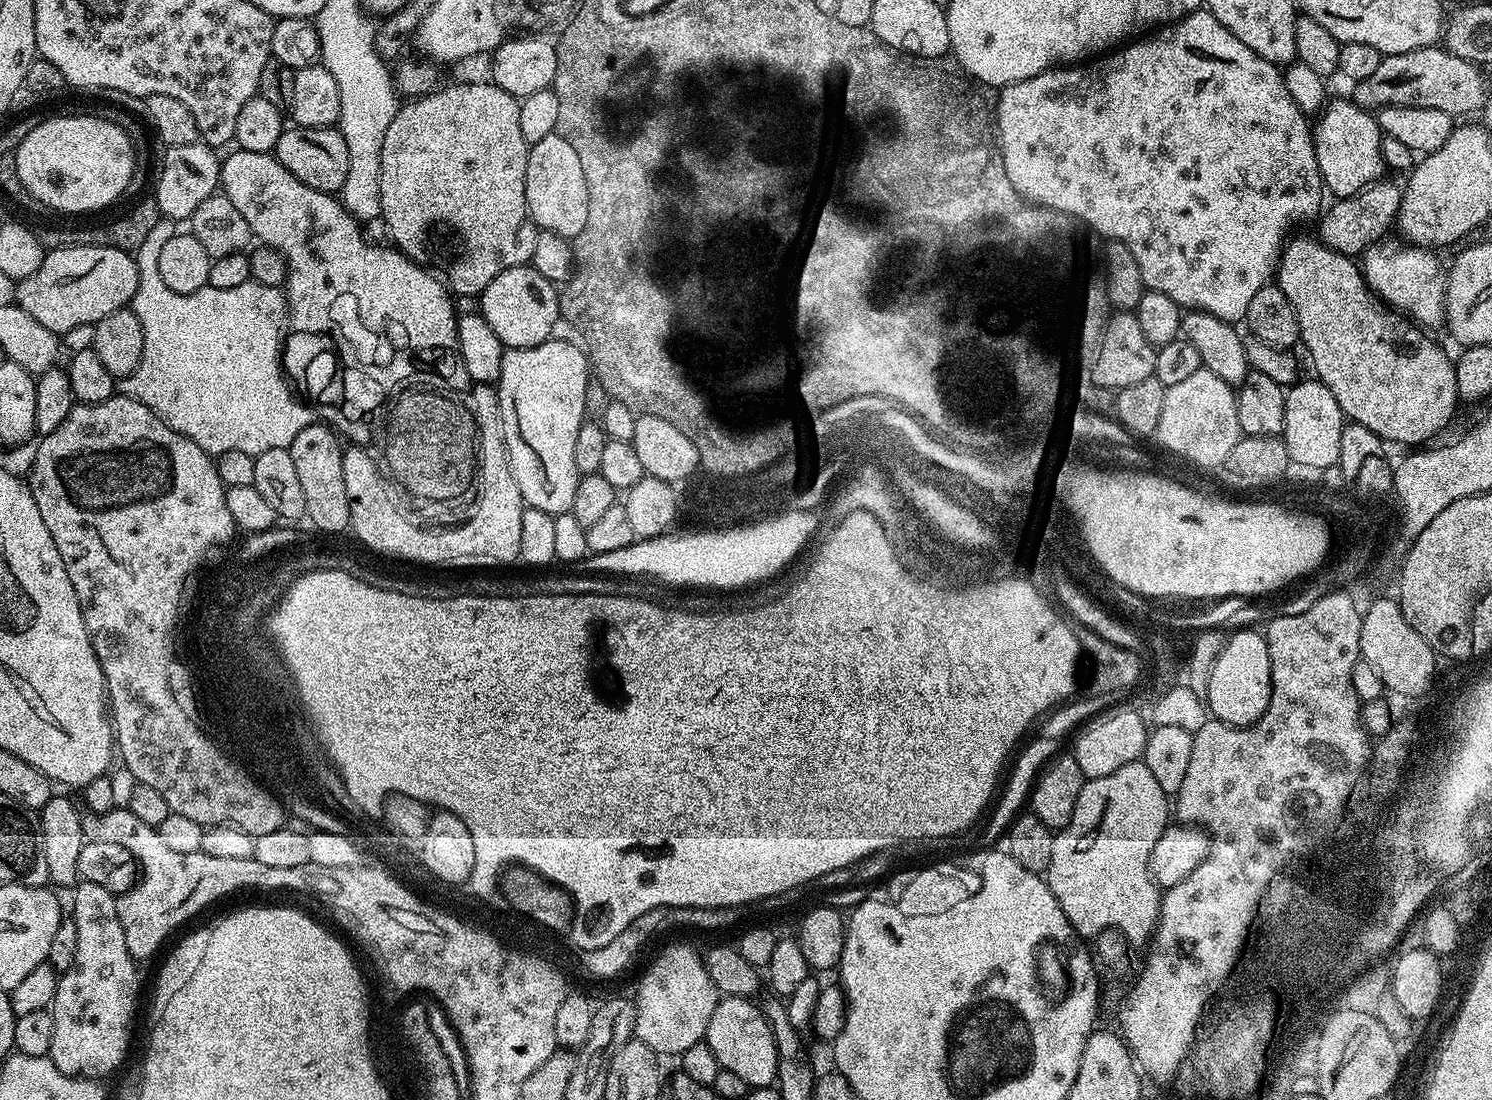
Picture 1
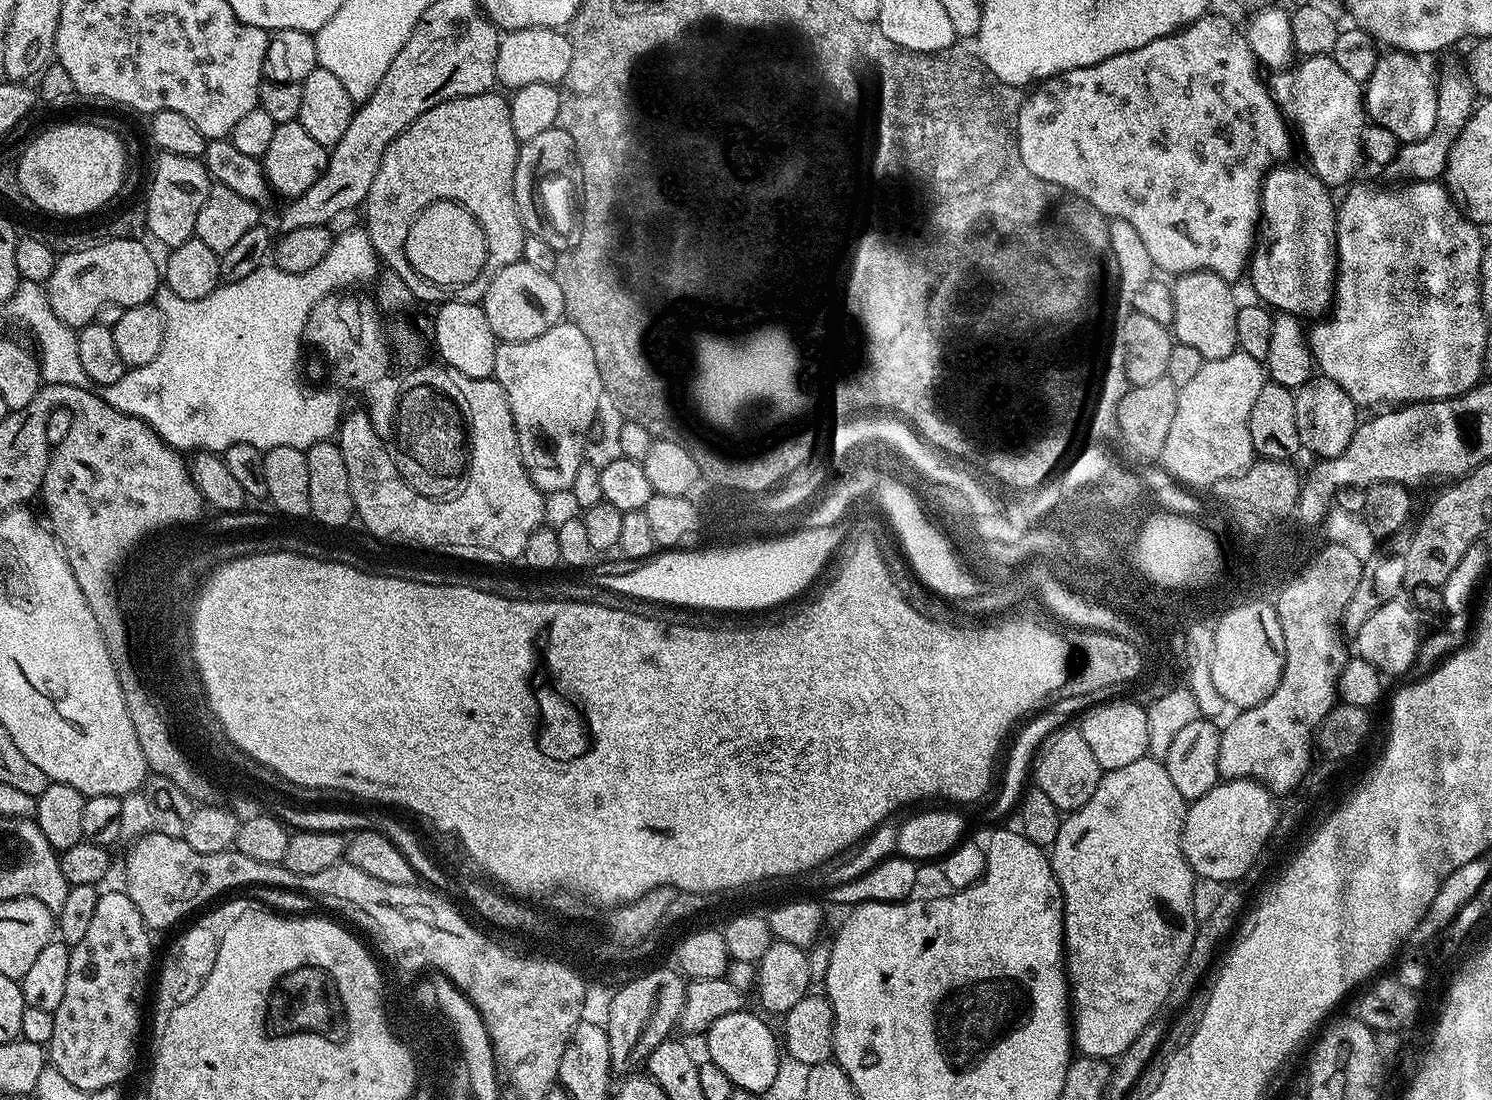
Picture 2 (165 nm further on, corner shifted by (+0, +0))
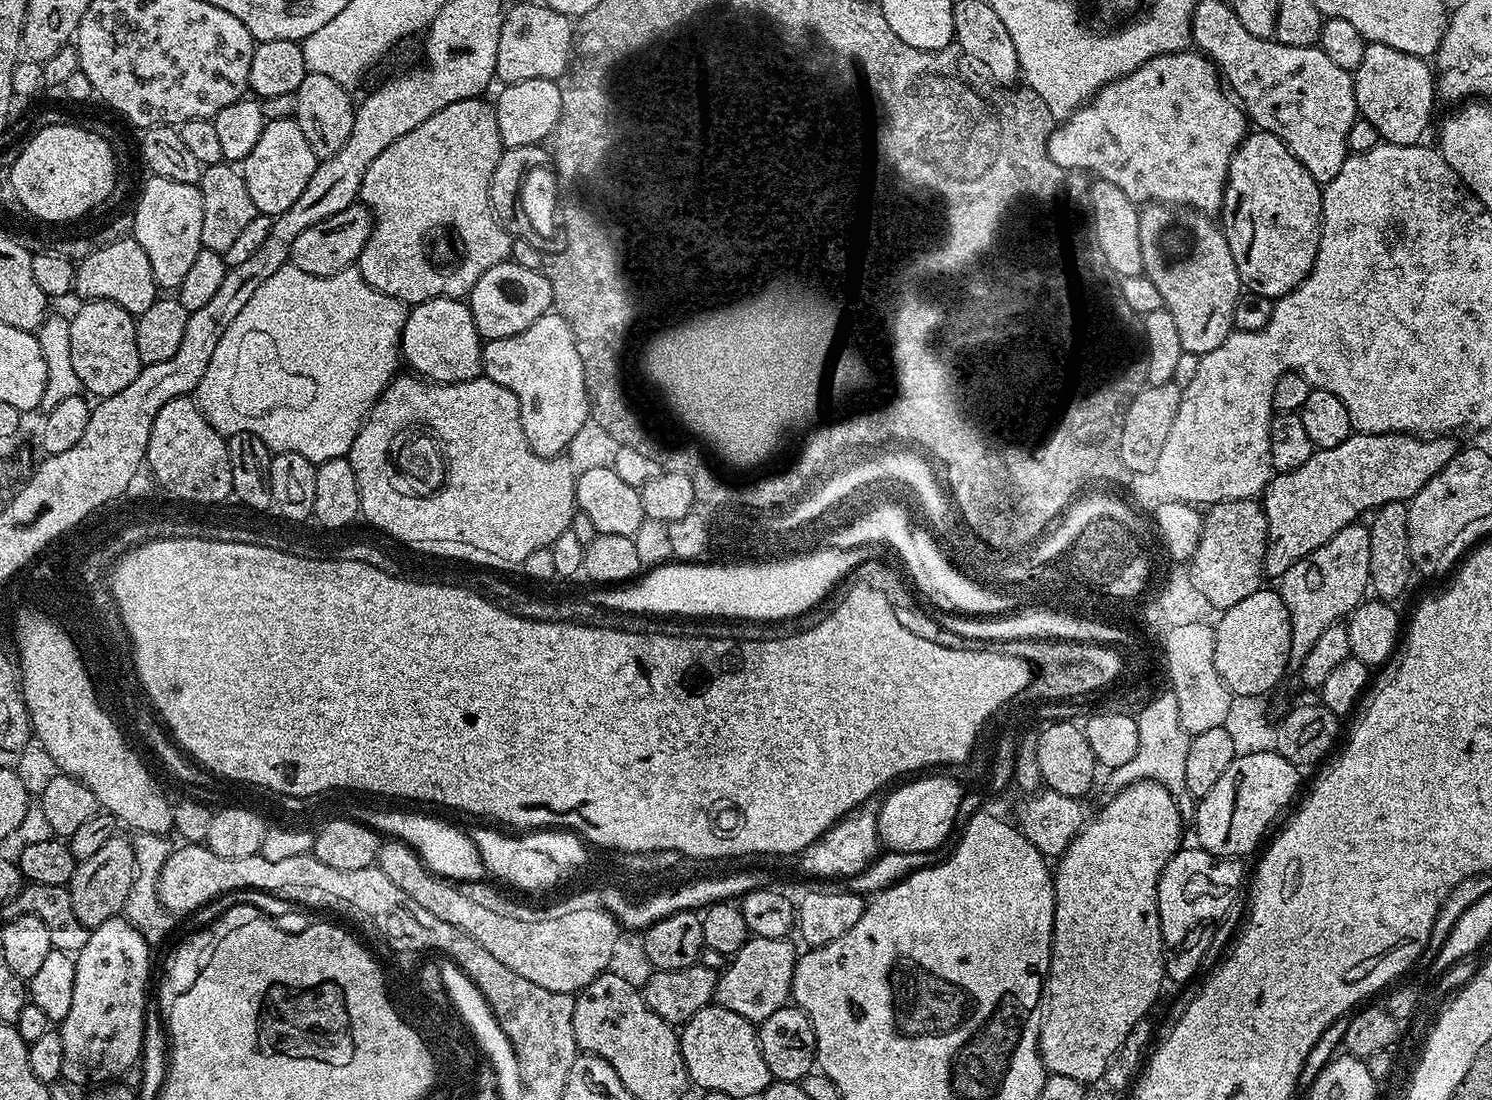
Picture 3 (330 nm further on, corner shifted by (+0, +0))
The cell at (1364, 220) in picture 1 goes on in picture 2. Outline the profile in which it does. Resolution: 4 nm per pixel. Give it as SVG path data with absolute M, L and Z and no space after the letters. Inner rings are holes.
M1463 71L1448 72L1439 77L1436 84L1436 101L1438 114L1434 114L1434 130L1426 134L1418 142L1401 143L1400 152L1386 166L1386 172L1393 176L1396 182L1411 182L1414 180L1440 180L1446 170L1446 162L1458 134L1462 134L1462 126L1472 117L1474 107L1474 89L1472 81Z

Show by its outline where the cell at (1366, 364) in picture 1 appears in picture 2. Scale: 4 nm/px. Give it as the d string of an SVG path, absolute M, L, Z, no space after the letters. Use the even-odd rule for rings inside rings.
M1284 162L1268 169L1260 188L1260 227L1250 257L1252 288L1265 305L1284 304L1287 311L1301 317L1320 318L1332 307L1336 291L1336 209L1333 193L1321 182L1315 172L1307 167L1295 168Z

